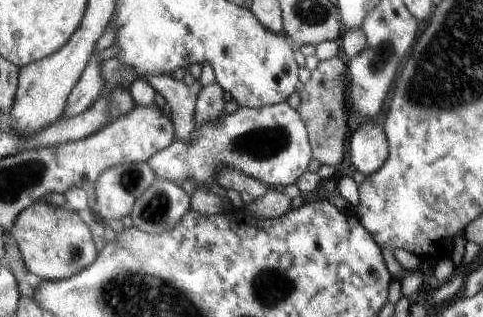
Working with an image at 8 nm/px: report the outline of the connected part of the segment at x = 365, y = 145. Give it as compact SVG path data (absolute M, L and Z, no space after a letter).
M363 124L349 138L349 162L368 177L377 172L388 157L388 142L381 126Z

